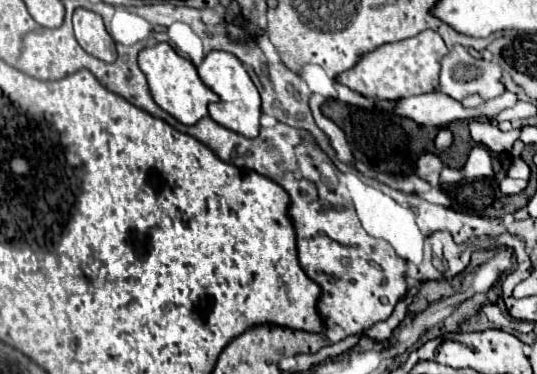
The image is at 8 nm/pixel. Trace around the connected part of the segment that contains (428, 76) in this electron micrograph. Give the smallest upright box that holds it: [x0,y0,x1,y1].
[337,29,447,99]

